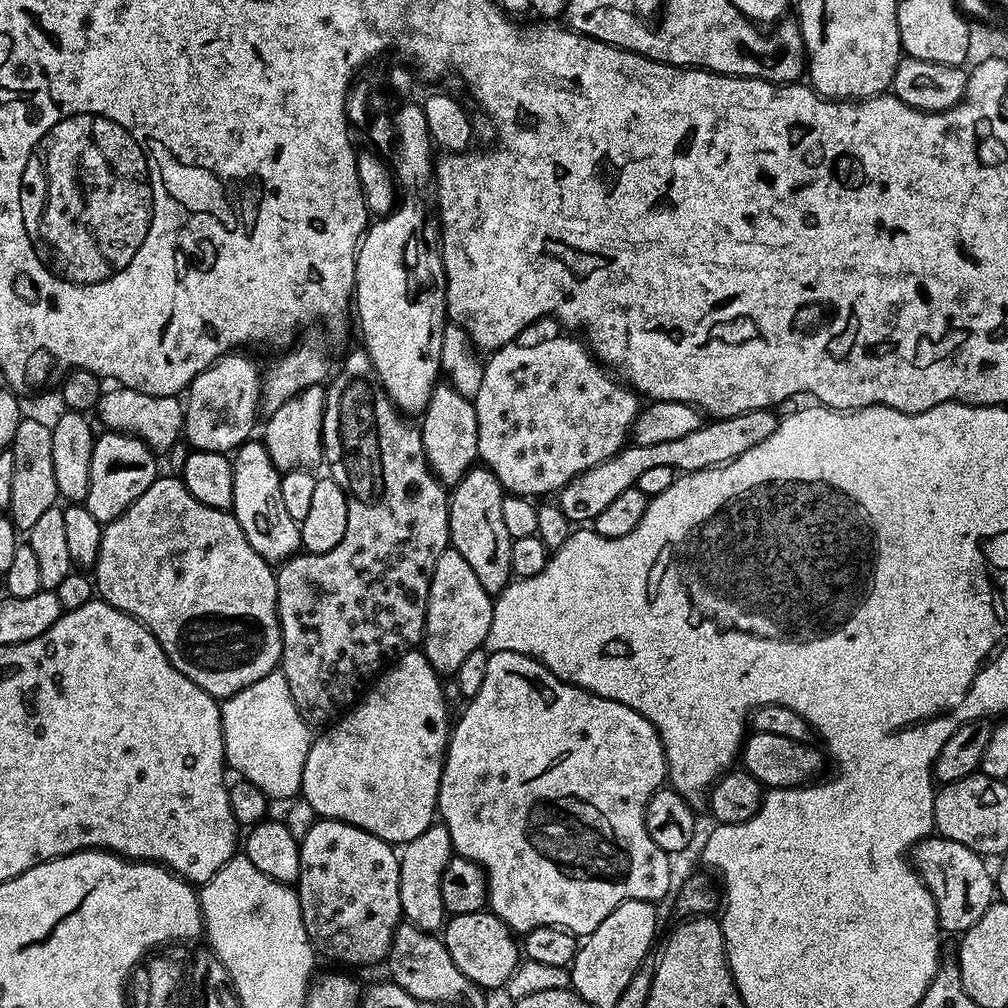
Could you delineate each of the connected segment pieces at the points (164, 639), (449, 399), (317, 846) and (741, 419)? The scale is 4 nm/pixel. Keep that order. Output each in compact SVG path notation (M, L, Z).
M164 474L157 475L156 480L152 485L145 490L132 505L128 507L118 518L114 518L109 524L103 525L104 533L102 534L102 542L100 543L100 549L98 550L98 558L94 565L94 588L98 593L99 599L106 601L110 606L114 606L118 610L122 610L128 616L134 617L139 624L144 624L152 631L154 638L162 646L162 650L168 655L168 661L170 661L180 673L186 678L193 680L202 691L211 696L217 698L227 698L233 696L238 690L242 690L246 686L250 686L254 682L258 682L258 678L266 678L266 674L277 671L280 663L280 651L282 650L282 638L280 637L280 619L276 613L276 572L273 565L267 560L256 553L254 546L250 546L250 542L246 542L246 534L242 534L242 526L238 526L235 516L231 511L222 508L211 508L206 506L202 502L198 502L198 498L194 498L194 494L190 494L190 490L185 486L183 479L179 475L176 476L164 476Z
M440 382L430 394L430 402L424 407L422 419L424 421L419 421L418 427L432 475L445 486L455 486L478 460L476 405L469 397L458 394L451 384Z
M317 819L308 828L306 835L299 841L300 845L300 878L295 885L297 896L300 898L302 910L302 922L306 926L308 939L312 941L312 947L321 957L329 956L340 964L376 964L387 957L392 948L392 936L396 933L396 925L401 923L402 913L400 910L400 857L397 849L388 844L382 838L370 834L353 824L347 824L341 820Z
M760 409L742 415L719 417L703 423L694 432L677 440L652 445L633 443L631 446L625 446L609 460L586 470L581 476L575 476L566 487L560 489L558 505L565 518L571 522L594 521L598 514L602 514L602 510L606 510L606 506L610 506L610 502L614 502L614 498L618 498L618 494L622 494L622 490L635 488L638 478L642 478L642 474L653 466L666 466L682 474L699 472L702 469L719 467L752 449L765 441L779 424L779 419L773 414L771 409Z

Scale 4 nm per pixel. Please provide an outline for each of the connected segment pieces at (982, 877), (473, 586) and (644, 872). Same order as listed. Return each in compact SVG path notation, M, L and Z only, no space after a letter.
M933 834L920 841L910 853L911 863L914 865L924 885L932 891L936 903L936 917L940 919L941 929L945 933L967 932L982 914L994 902L994 876L988 868L980 853L970 850L953 840L945 840Z
M449 546L438 558L428 591L428 613L424 619L422 651L436 673L455 674L467 656L482 647L492 621L493 597L482 590L482 582L470 570L466 558Z
M493 652L489 655L486 662L486 678L482 678L482 690L478 690L476 696L471 697L467 701L468 704L464 708L464 713L460 716L460 721L453 723L450 728L448 737L448 750L444 753L444 769L440 775L440 798L438 801L438 816L445 828L447 828L450 838L452 839L453 849L465 860L473 860L475 864L480 865L484 870L485 876L488 878L488 898L487 907L493 912L498 919L511 928L513 933L527 934L535 928L564 928L571 932L577 938L583 938L592 933L600 923L606 918L606 914L610 914L622 902L627 900L647 900L649 902L657 902L673 887L672 884L672 864L669 853L663 852L662 849L654 842L654 838L650 838L650 834L646 830L646 822L644 821L644 811L648 805L648 800L666 780L666 765L664 762L664 747L660 741L660 735L656 732L656 728L646 718L642 718L642 714L638 714L634 710L630 710L630 706L622 706L622 702L614 702L607 700L601 696L595 696L593 692L585 692L584 689L569 684L563 680L559 680L554 673L544 664L540 664L533 656L526 654L518 654L517 652Z

